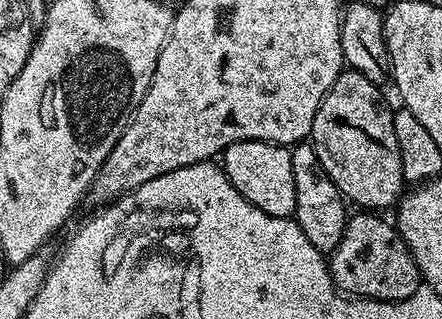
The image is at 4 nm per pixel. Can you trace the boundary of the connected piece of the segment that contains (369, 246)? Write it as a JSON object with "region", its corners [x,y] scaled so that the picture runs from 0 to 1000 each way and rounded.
{"region":[[[803,668],[781,705],[781,730],[758,787],[747,790],[749,875],[769,915],[817,937],[855,937],[871,950],[900,950],[921,937],[952,897],[952,865],[916,755],[903,737],[891,696],[864,687],[857,668]]]}

